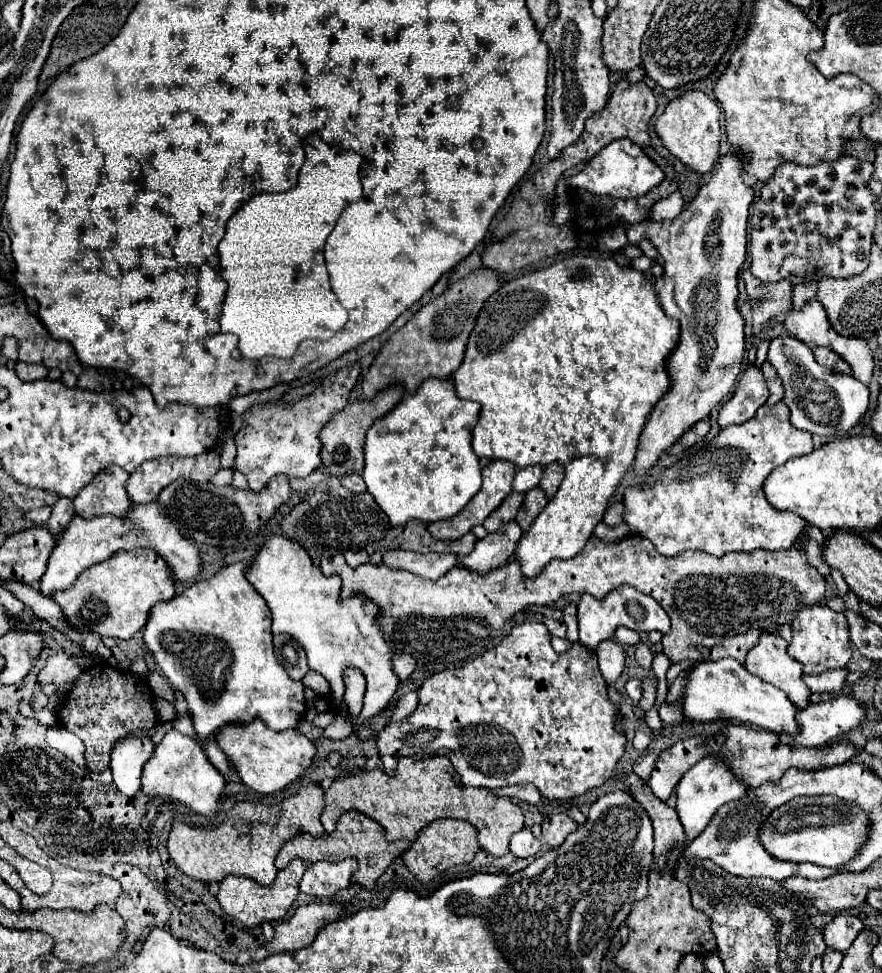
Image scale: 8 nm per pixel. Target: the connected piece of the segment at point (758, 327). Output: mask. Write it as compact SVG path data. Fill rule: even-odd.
M743 270L741 278L745 280L747 294L753 298L753 338L759 338L763 326L773 316L783 316L791 308L793 284L785 280L765 284L757 280L749 270Z

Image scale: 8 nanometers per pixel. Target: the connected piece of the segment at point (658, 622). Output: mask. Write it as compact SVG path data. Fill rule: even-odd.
M621 586L613 592L609 592L603 600L597 600L591 594L583 594L577 604L577 620L579 620L579 642L585 648L593 648L593 650L599 646L599 642L613 638L613 634L619 626L631 628L635 632L657 630L661 634L667 634L669 626L671 626L667 612L651 596L641 594L631 586Z

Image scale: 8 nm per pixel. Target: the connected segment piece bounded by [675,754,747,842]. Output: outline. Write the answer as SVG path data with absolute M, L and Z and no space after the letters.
M717 754L705 756L699 764L695 764L693 768L689 768L683 778L677 784L677 814L679 820L685 828L685 836L687 842L695 840L709 824L709 820L713 818L713 814L729 800L739 800L747 790L747 784L743 780L739 780L733 770L729 768L729 764L725 764L723 758L717 758Z

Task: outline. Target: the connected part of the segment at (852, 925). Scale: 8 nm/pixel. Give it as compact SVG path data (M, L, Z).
M843 912L839 916L835 916L823 930L823 938L825 938L825 944L833 950L839 950L839 952L845 952L853 940L859 936L859 932L863 930L863 922L859 916L855 914L849 914L849 912Z

